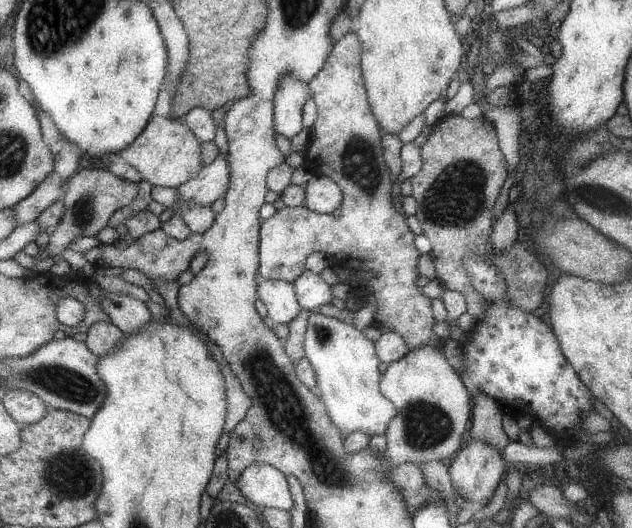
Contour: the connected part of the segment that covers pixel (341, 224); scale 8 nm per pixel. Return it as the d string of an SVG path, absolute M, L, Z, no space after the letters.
M351 30L334 42L332 44L332 48L329 52L329 56L325 58L325 62L323 62L323 66L321 66L321 70L317 71L317 74L308 82L308 91L310 92L310 97L313 98L313 102L316 106L316 118L313 124L310 126L310 141L308 144L308 148L306 153L311 158L311 164L313 164L313 168L316 174L329 176L337 186L339 186L342 194L342 199L340 202L340 214L335 218L331 213L316 213L310 211L307 207L287 207L284 206L280 209L277 209L274 214L262 221L261 226L259 226L258 235L259 235L259 244L257 246L257 254L258 254L258 266L257 266L257 277L258 280L262 279L271 279L271 280L281 280L287 283L291 283L295 280L295 278L303 272L305 259L306 257L313 252L323 252L324 256L334 256L333 260L334 266L349 266L350 269L354 270L364 270L373 274L369 280L364 280L363 282L359 282L356 285L356 289L354 290L354 294L356 297L359 297L363 305L366 304L375 304L377 306L377 310L375 310L375 314L373 314L373 320L370 323L370 326L378 328L381 333L391 331L399 334L403 340L405 340L405 346L407 346L407 351L409 350L417 350L417 348L421 348L421 346L435 346L437 344L438 338L431 332L431 325L434 323L433 316L431 316L431 299L425 298L423 294L421 294L421 287L415 284L415 280L417 280L418 272L417 272L417 260L420 256L419 252L415 250L415 246L413 246L413 238L414 234L407 228L406 216L403 215L401 211L394 205L391 199L391 176L389 176L389 169L383 160L383 150L381 146L381 130L378 128L377 121L375 117L372 115L370 111L367 99L366 92L364 87L364 82L360 70L360 58L361 58L361 46L359 44L358 37L356 36L356 32Z

